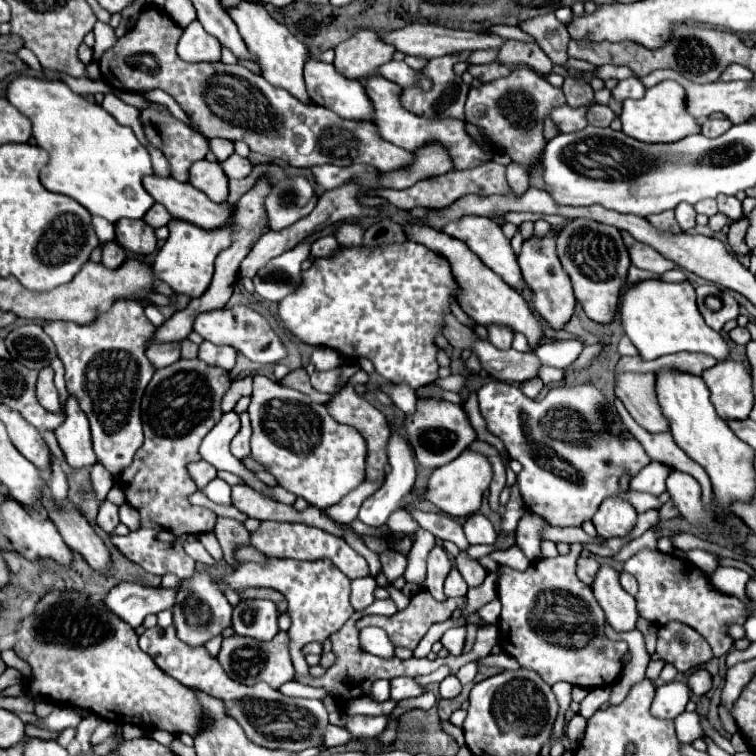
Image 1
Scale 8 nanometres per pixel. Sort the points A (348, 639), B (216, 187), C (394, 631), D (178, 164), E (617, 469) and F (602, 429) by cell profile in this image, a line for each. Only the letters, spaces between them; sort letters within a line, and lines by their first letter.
A
B
C
D
E F

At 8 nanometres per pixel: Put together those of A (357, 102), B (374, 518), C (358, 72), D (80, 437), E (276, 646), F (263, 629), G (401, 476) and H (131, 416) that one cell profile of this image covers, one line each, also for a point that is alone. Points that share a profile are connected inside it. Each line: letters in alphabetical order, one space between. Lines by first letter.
A
B G
C
D
E
F
H

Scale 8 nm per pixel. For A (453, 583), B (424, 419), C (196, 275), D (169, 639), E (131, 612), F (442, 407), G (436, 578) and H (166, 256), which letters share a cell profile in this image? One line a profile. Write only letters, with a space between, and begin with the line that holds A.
A
B F
C H
D
E
G

